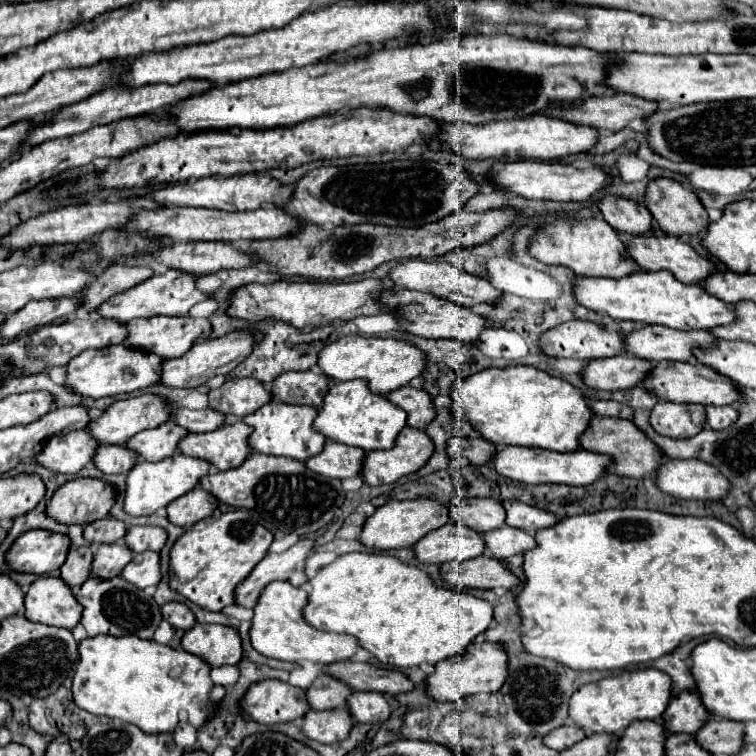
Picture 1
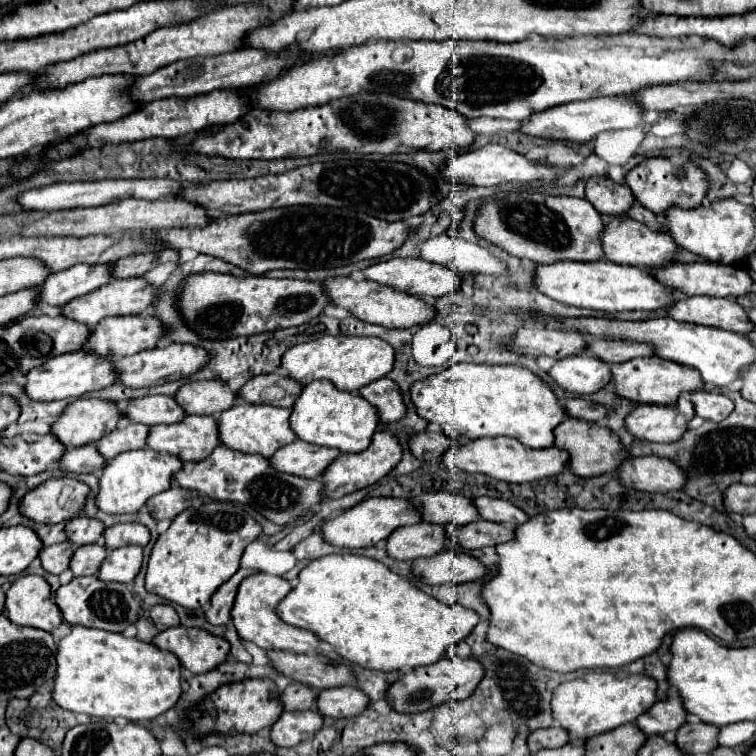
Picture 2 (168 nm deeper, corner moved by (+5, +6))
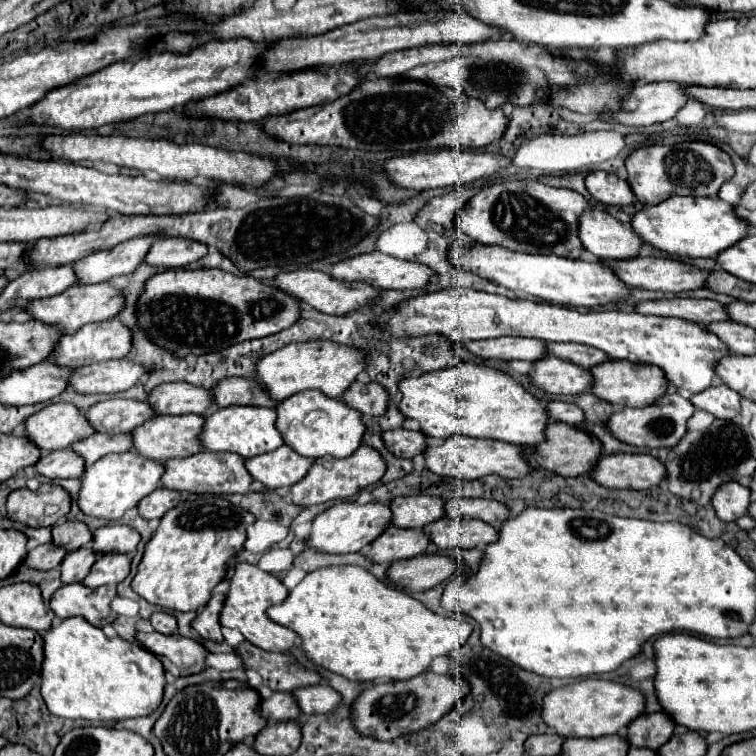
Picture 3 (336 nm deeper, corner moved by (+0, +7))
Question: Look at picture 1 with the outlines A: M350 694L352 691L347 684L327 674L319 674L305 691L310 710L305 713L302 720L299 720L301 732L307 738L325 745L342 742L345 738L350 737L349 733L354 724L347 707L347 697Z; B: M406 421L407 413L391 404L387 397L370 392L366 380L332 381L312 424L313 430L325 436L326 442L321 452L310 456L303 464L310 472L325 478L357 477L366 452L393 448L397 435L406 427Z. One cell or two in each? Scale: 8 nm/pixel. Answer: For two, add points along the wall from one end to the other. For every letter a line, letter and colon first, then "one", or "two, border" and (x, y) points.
A: two, border (346, 707), (321, 710), (310, 709)
B: two, border (326, 440), (331, 439), (339, 443), (360, 447), (365, 452)

